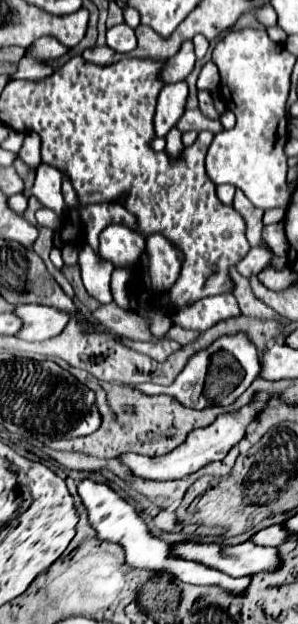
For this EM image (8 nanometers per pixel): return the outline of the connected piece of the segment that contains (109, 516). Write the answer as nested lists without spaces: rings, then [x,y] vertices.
[[[84,479],[78,483],[78,495],[82,497],[86,509],[88,509],[88,521],[90,525],[98,531],[98,537],[104,541],[112,541],[112,543],[120,543],[126,551],[126,565],[134,567],[134,569],[146,569],[150,573],[170,573],[176,579],[184,581],[184,583],[194,583],[194,585],[216,585],[220,589],[230,591],[232,595],[242,595],[252,577],[240,577],[234,579],[222,571],[216,571],[212,567],[206,567],[198,561],[190,561],[190,559],[182,559],[178,555],[172,555],[172,547],[166,545],[162,539],[154,537],[148,533],[148,527],[144,523],[144,519],[136,513],[136,509],[126,503],[120,495],[116,495],[108,485],[104,483],[96,483],[92,479]]]

